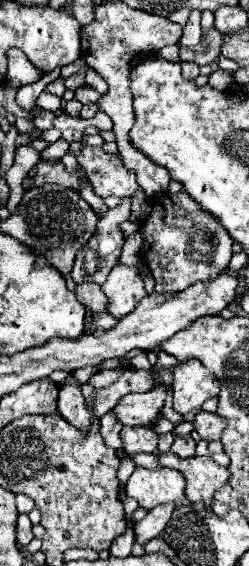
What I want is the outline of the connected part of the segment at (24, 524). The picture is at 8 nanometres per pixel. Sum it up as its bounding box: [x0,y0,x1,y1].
[16,514,34,546]

